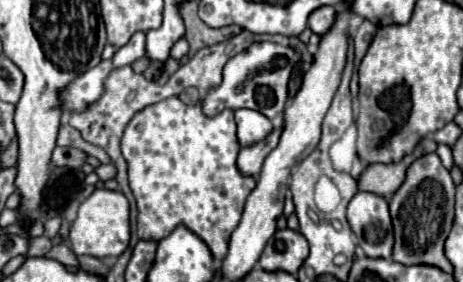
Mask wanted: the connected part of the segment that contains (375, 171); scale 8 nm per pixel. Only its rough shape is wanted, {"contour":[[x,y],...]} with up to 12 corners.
{"contour":[[426,150],[398,164],[366,166],[358,182],[362,192],[372,192],[390,200],[402,186],[408,166]]}

